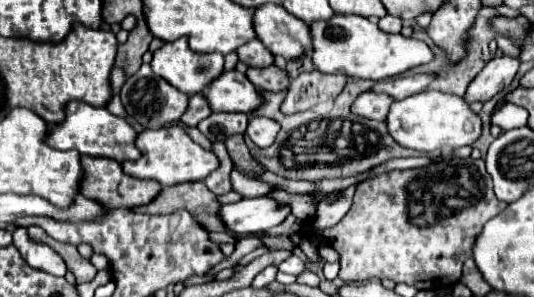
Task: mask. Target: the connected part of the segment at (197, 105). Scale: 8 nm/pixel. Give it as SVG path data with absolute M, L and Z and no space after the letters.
M192 95L190 97L190 101L188 101L188 109L186 109L186 113L182 115L182 121L186 123L186 125L198 125L202 119L206 119L208 115L212 113L212 109L210 109L210 105L208 105L208 101L204 99L204 95Z

